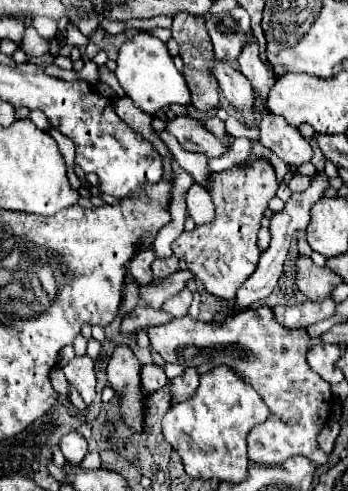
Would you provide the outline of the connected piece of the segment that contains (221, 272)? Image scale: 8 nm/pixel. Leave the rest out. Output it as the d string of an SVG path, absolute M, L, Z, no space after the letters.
M266 158L254 160L248 166L232 166L224 172L214 172L210 180L210 196L216 204L216 220L206 226L196 226L192 232L182 232L174 242L172 250L176 258L184 258L206 286L206 290L222 300L232 300L244 278L258 266L260 250L256 246L256 234L260 220L268 208L268 200L276 194L278 184L274 168Z

